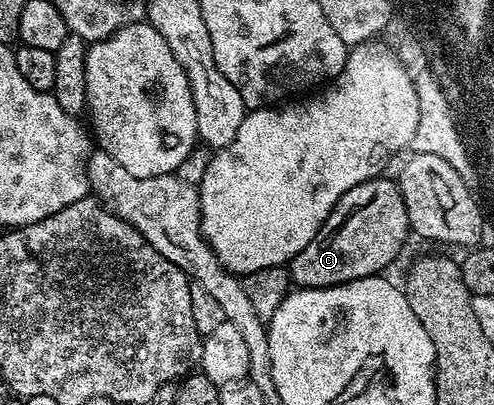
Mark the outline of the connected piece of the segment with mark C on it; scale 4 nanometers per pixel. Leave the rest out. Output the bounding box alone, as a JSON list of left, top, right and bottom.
[287,177,411,290]

